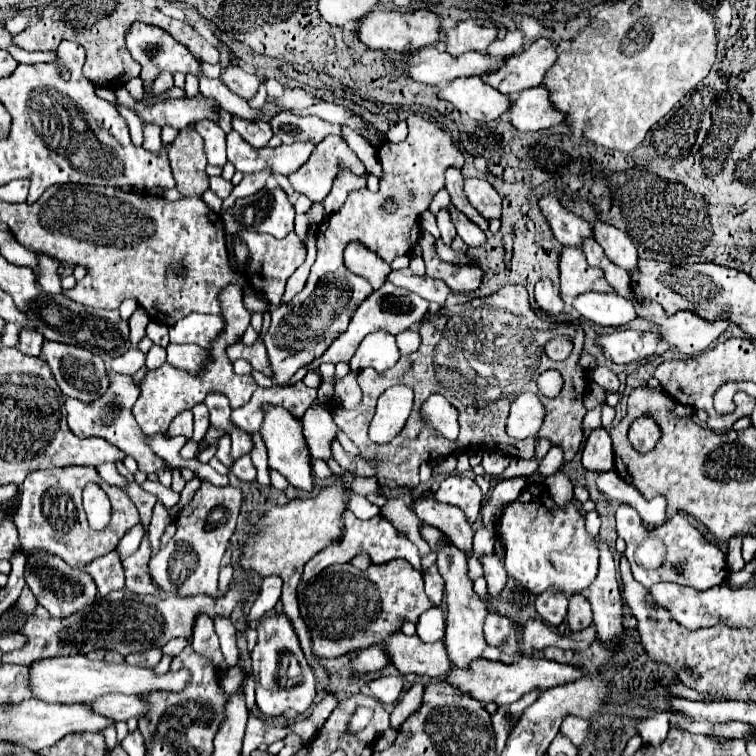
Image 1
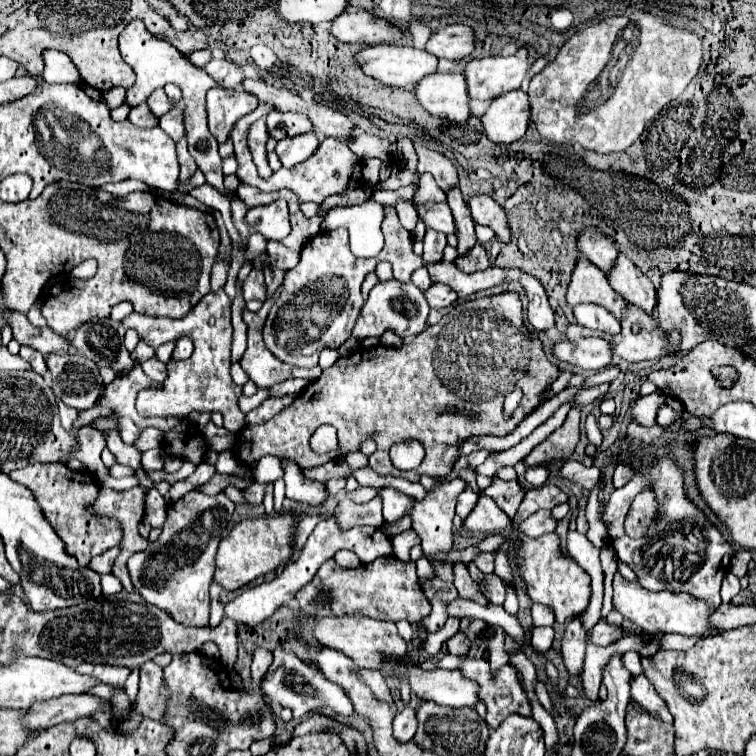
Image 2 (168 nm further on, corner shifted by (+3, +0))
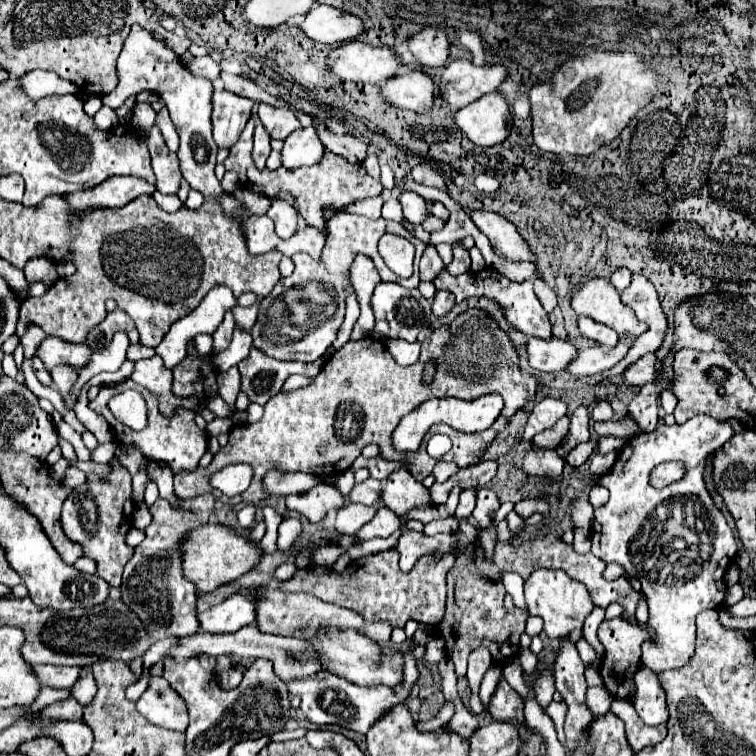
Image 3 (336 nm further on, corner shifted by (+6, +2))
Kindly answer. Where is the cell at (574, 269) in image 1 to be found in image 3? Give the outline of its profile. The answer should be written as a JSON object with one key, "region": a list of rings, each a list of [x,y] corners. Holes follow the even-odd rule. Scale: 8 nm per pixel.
{"region":[[[596,278],[578,288],[572,298],[572,308],[576,314],[588,316],[616,330],[622,338],[638,338],[642,332],[648,330],[648,326],[636,318],[634,310],[620,302],[620,294],[604,278]]]}

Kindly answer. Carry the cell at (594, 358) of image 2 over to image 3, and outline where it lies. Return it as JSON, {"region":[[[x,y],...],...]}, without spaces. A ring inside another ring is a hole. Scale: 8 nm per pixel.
{"region":[[[528,338],[526,340],[528,364],[540,372],[560,372],[564,370],[572,358],[576,358],[576,346],[570,340],[542,340],[542,338]]]}

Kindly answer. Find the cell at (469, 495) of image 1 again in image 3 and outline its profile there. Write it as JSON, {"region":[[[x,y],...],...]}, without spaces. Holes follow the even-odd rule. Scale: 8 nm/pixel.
{"region":[[[462,490],[462,494],[460,494],[460,502],[458,502],[458,508],[456,508],[456,518],[458,518],[458,520],[466,520],[466,518],[470,518],[474,506],[476,506],[476,490]]]}

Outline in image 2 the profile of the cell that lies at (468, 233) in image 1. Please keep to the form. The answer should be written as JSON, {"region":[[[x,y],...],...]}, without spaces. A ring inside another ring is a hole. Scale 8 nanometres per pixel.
{"region":[[[447,202],[419,206],[417,212],[425,220],[427,228],[435,228],[435,230],[439,230],[443,234],[457,234],[455,232],[455,220],[451,216],[451,208],[449,208]]]}

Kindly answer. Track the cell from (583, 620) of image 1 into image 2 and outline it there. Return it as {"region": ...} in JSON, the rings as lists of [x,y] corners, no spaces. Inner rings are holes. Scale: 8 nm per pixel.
{"region":[[[575,616],[575,620],[567,622],[565,636],[563,636],[563,642],[561,642],[563,662],[565,662],[571,676],[575,676],[583,670],[585,640],[587,640],[587,632],[585,632],[583,620],[581,620],[581,616]]]}

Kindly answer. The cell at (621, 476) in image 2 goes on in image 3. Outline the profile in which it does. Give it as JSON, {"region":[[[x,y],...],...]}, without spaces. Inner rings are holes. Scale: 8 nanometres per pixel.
{"region":[[[594,486],[594,488],[590,490],[588,500],[590,500],[590,504],[592,504],[594,508],[604,506],[604,504],[608,502],[608,490],[606,490],[606,488],[602,488],[602,486]]]}

